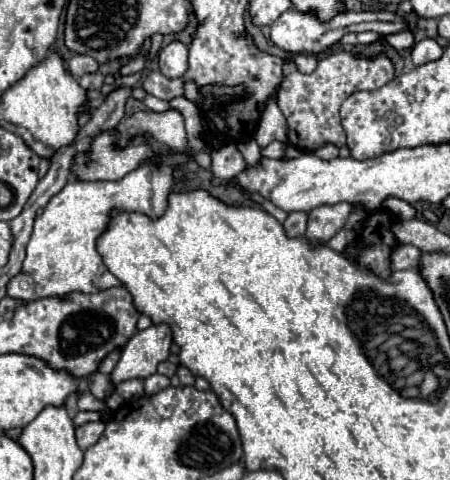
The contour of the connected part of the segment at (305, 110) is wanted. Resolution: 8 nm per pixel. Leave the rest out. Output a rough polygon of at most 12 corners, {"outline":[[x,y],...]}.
{"outline":[[333,52],[315,72],[285,62],[287,142],[345,144],[339,108],[395,78],[387,56]]}

